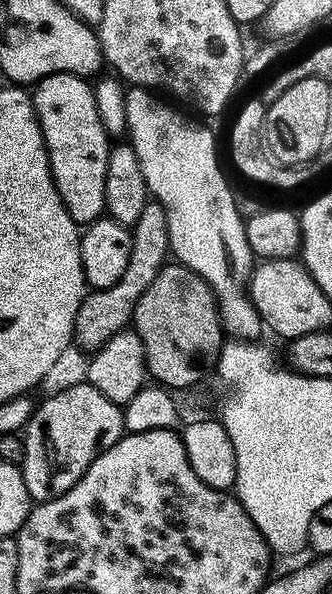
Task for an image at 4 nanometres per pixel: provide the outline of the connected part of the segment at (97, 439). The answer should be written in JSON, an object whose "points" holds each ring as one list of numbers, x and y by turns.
{"points":[[88,382,45,397,24,429,24,458,20,467,31,501,51,500,67,492,90,463,123,435,123,409]]}

